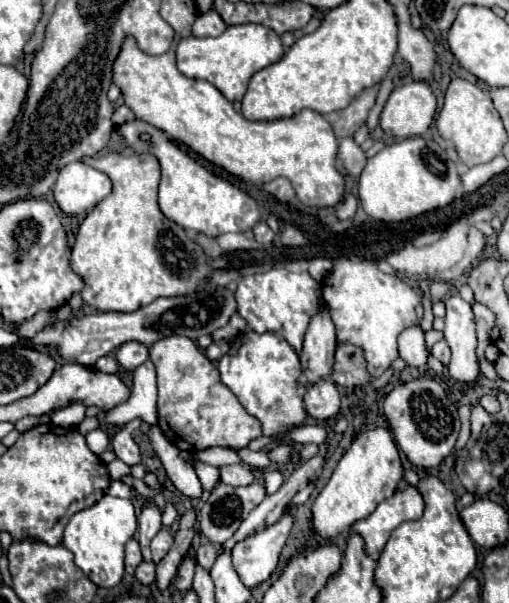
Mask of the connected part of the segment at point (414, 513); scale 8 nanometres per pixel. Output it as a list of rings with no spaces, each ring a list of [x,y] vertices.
[[[406,487],[402,493],[394,493],[390,499],[382,501],[376,511],[350,527],[350,535],[356,533],[364,539],[364,551],[372,557],[384,549],[390,533],[404,521],[420,519],[424,509],[424,501],[416,487]]]

